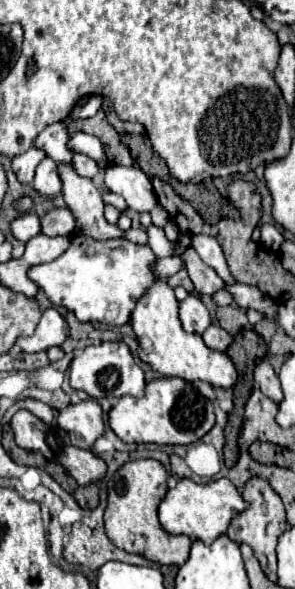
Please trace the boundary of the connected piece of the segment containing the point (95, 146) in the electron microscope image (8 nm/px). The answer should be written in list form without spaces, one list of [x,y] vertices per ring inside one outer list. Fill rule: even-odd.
[[[74,131],[68,135],[68,149],[72,153],[82,153],[82,155],[88,155],[92,157],[100,169],[106,169],[106,157],[104,157],[104,149],[102,149],[102,143],[88,135],[88,133],[80,133],[80,131]]]

